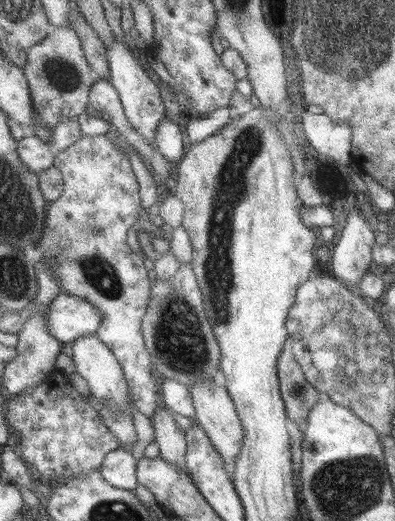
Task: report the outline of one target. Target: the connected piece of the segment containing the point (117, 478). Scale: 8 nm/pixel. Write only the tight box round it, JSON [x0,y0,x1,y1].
[100,447,139,492]

